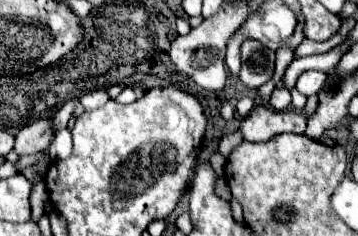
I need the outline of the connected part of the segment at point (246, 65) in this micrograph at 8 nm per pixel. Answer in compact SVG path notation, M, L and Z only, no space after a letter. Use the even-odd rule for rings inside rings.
M243 41L241 45L241 73L239 79L251 87L259 89L263 83L267 83L275 69L275 53L271 49L265 49L261 41Z

